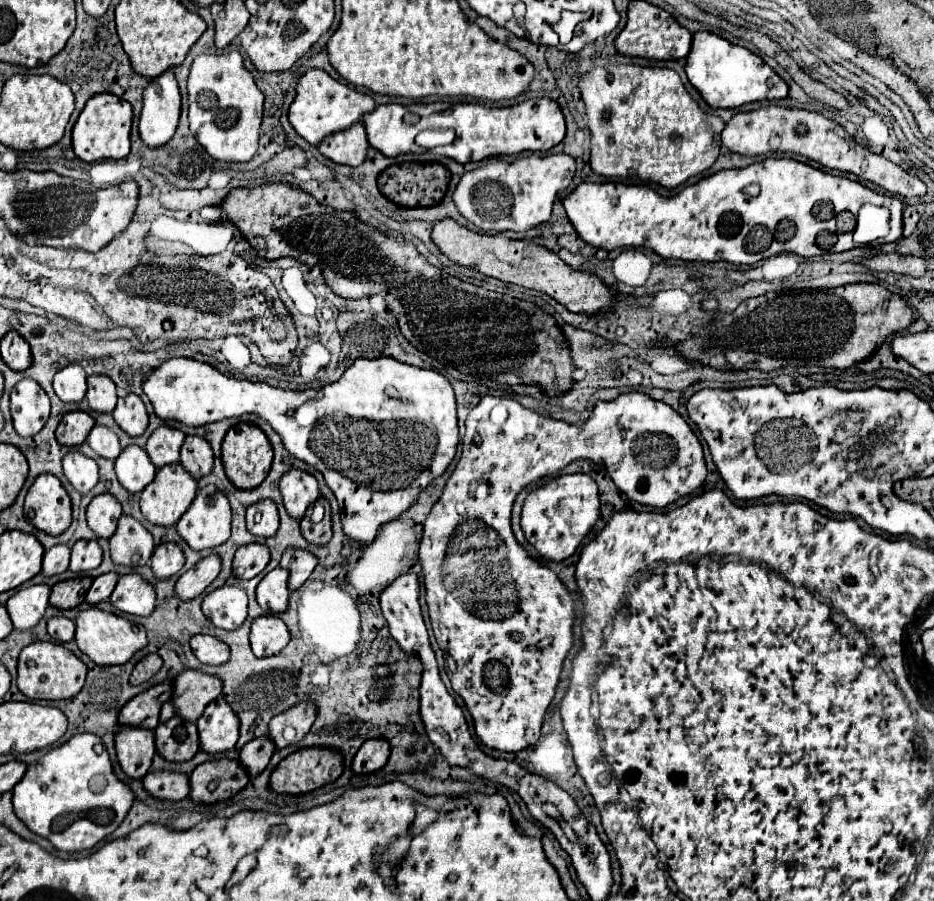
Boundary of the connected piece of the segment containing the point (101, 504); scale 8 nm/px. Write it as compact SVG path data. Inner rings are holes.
M99 494L91 500L87 508L87 524L99 536L109 540L117 530L117 520L121 516L121 506L111 494Z

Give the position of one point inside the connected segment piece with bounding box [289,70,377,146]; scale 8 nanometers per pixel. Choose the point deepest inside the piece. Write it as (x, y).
(322, 106)

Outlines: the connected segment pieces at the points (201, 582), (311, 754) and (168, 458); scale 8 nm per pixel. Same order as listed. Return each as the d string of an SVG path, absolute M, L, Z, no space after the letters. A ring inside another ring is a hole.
M207 556L199 560L191 570L187 570L175 584L175 594L181 596L181 600L193 600L197 598L219 574L221 560L219 556Z
M303 748L289 754L273 770L269 790L275 794L299 796L329 782L335 782L343 772L343 758L327 748Z
M161 426L151 434L145 450L147 450L151 462L157 468L163 468L167 464L179 462L179 450L183 446L183 440L185 440L183 432L173 430L169 426Z

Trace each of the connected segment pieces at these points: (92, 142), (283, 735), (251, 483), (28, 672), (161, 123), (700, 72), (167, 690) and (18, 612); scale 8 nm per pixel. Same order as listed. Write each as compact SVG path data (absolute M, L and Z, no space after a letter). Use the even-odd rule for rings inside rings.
M113 94L93 96L73 126L73 150L83 162L99 160L121 160L131 150L131 122L133 108L125 100Z
M297 704L295 708L289 708L269 722L269 732L271 742L275 744L277 750L283 750L287 746L297 744L309 730L315 720L315 706L309 704Z
M251 424L233 426L223 440L223 468L239 490L257 488L269 474L273 448L267 436Z
M35 642L23 648L19 654L17 686L31 700L45 700L45 702L71 700L81 692L85 674L87 674L87 666L73 652L65 650L61 644Z
M163 72L143 92L139 120L141 140L149 148L161 148L171 140L181 116L181 94L173 72Z
M709 32L693 34L693 46L685 62L689 82L711 108L741 108L749 102L783 100L789 96L787 82L783 82L779 74L773 72L773 68L769 68L757 54Z
M171 680L153 686L143 694L137 694L121 708L117 726L155 730L159 724L159 710L169 698L171 698Z
M45 584L27 586L15 592L7 602L5 608L9 612L9 618L13 622L15 630L29 630L37 626L37 622L43 618L45 608L49 606L49 592L51 588Z

